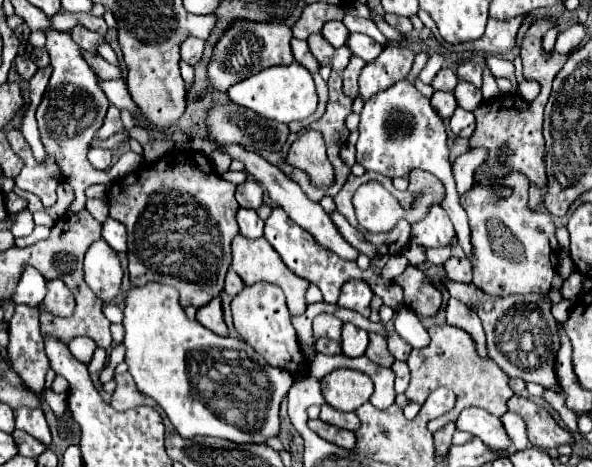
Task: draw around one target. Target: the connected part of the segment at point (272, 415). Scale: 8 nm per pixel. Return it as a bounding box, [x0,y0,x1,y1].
[123,282,293,444]

